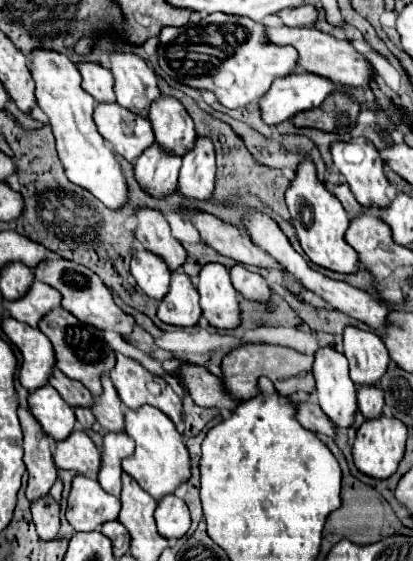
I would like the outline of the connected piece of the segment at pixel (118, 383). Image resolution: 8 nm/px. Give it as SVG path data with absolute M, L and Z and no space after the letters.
M117 353L117 365L109 373L121 401L129 409L141 409L143 405L153 405L161 409L175 425L183 423L183 403L181 397L171 389L171 385L141 367L135 359Z

